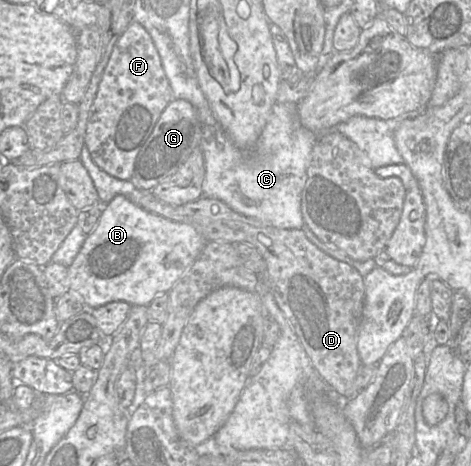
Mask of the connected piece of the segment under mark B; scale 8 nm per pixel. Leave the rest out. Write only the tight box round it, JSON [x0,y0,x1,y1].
[68,195,207,309]

